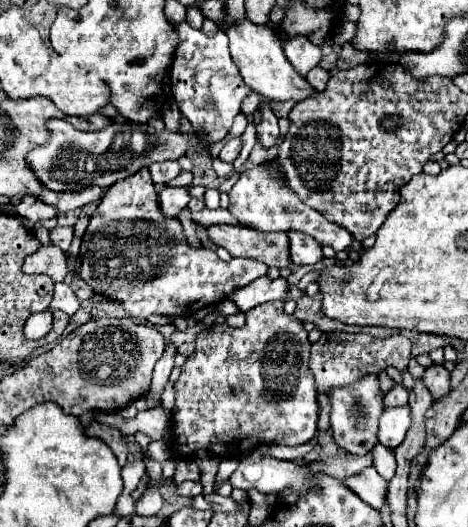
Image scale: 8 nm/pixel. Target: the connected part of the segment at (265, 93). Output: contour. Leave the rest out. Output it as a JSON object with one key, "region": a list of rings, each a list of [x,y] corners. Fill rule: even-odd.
{"region":[[[245,20],[229,28],[227,34],[231,58],[241,70],[241,76],[245,84],[251,88],[251,92],[271,102],[303,102],[305,98],[313,98],[313,94],[319,94],[309,86],[309,82],[303,76],[297,74],[297,70],[293,70],[293,64],[289,64],[289,60],[283,54],[281,38],[269,26],[257,26],[251,20]]]}

